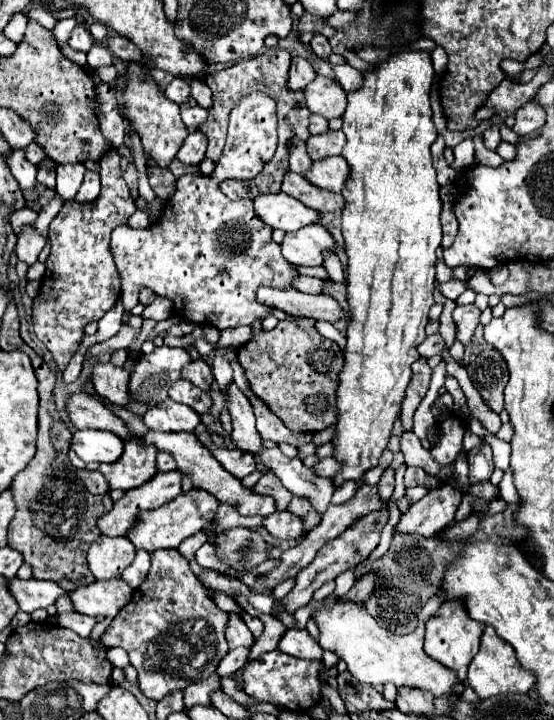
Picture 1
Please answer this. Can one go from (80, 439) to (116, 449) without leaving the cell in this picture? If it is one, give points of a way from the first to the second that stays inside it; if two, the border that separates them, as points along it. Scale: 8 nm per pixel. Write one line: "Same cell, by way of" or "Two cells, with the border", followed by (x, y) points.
Same cell, by way of (98, 443)

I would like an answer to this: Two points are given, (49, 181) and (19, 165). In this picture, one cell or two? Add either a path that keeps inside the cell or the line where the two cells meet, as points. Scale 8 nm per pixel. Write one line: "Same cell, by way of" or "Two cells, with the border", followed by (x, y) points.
Two cells, with the border (38, 167), (36, 175), (38, 187)

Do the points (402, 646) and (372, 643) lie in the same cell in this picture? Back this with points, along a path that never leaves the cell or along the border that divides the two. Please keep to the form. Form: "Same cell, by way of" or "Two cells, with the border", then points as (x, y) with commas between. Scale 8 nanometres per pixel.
Same cell, by way of (387, 655)

